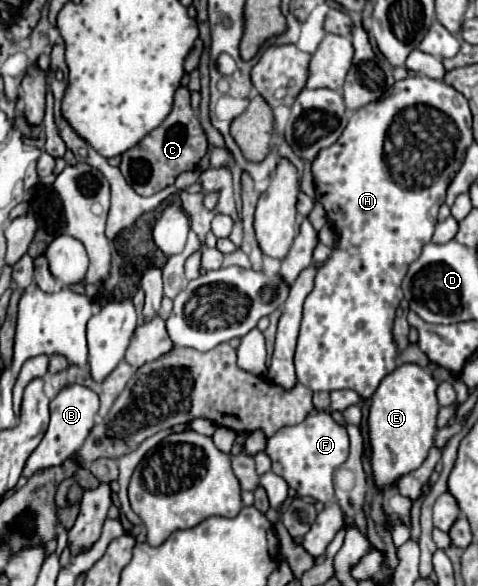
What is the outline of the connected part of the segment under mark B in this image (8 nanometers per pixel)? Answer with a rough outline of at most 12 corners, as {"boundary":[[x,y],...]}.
{"boundary":[[66,385],[24,477],[62,465],[86,441],[98,395]]}

